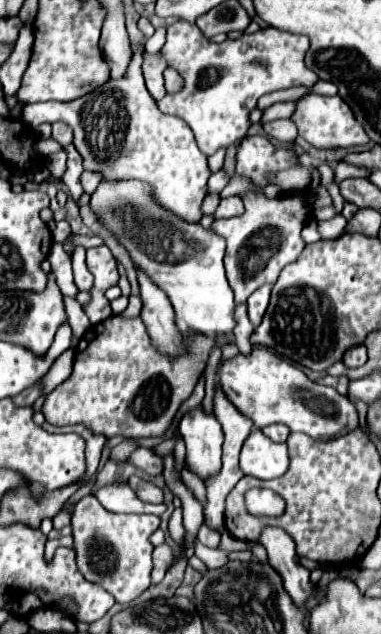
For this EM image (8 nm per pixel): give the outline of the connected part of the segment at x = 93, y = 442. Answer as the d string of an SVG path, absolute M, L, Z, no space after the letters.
M42 424L42 428L49 433L71 433L78 434L86 440L86 472L90 472L92 476L96 474L98 470L98 464L100 464L100 454L102 454L102 448L106 444L106 440L102 436L94 436L86 426L78 424L78 426L64 426L64 428L56 428L52 424Z

